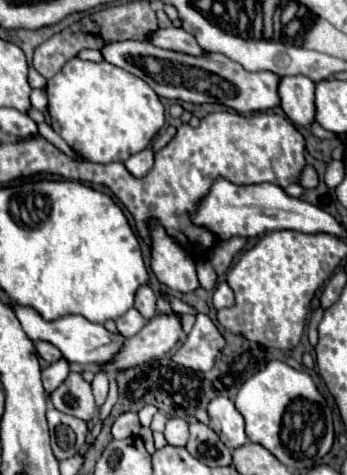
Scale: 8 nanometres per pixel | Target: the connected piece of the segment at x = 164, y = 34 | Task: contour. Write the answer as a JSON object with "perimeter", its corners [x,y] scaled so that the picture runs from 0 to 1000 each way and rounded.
{"perimeter":[[[487,57],[487,61],[447,61],[424,69],[424,86],[464,103],[522,107],[539,116],[579,116],[585,103],[573,99],[568,82],[539,69],[527,57]]]}

